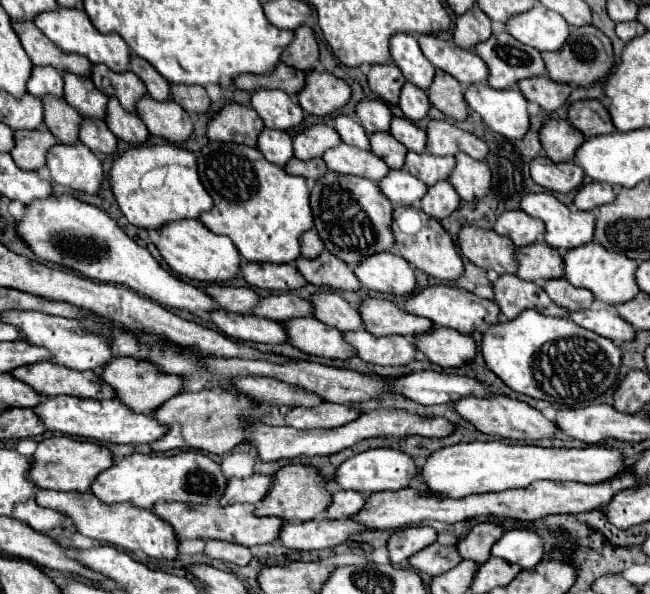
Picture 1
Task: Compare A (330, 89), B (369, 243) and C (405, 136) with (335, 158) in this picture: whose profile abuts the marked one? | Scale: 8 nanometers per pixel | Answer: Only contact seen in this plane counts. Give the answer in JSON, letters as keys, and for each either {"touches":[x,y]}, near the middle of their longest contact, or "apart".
{"A":"apart","B":{"touches":[354,175]},"C":"apart"}

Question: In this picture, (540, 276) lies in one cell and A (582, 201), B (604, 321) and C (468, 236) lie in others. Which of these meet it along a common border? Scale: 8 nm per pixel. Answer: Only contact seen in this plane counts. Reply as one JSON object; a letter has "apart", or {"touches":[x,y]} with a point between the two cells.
{"A":"apart","B":"apart","C":{"touches":[517,261]}}

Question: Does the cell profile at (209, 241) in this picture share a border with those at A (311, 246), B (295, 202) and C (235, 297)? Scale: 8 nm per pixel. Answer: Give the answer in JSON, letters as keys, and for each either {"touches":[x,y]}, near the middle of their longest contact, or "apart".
{"A":"apart","B":{"touches":[222,235]},"C":{"touches":[216,283]}}

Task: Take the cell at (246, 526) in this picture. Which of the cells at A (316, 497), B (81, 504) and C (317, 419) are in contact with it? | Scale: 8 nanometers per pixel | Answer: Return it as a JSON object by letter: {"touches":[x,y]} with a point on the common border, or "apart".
{"A":{"touches":[266,515]},"B":{"touches":[166,522]},"C":"apart"}

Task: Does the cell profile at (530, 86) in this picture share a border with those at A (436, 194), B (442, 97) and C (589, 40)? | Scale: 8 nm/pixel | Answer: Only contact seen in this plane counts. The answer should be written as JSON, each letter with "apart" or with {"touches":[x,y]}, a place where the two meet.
{"A":"apart","B":"apart","C":{"touches":[560,81]}}

